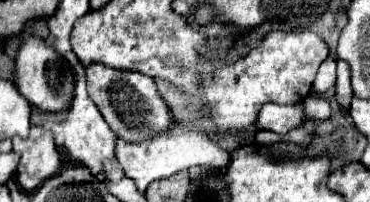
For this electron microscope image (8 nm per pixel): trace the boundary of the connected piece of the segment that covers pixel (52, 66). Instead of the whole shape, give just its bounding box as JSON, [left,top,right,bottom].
[16,37,74,113]

